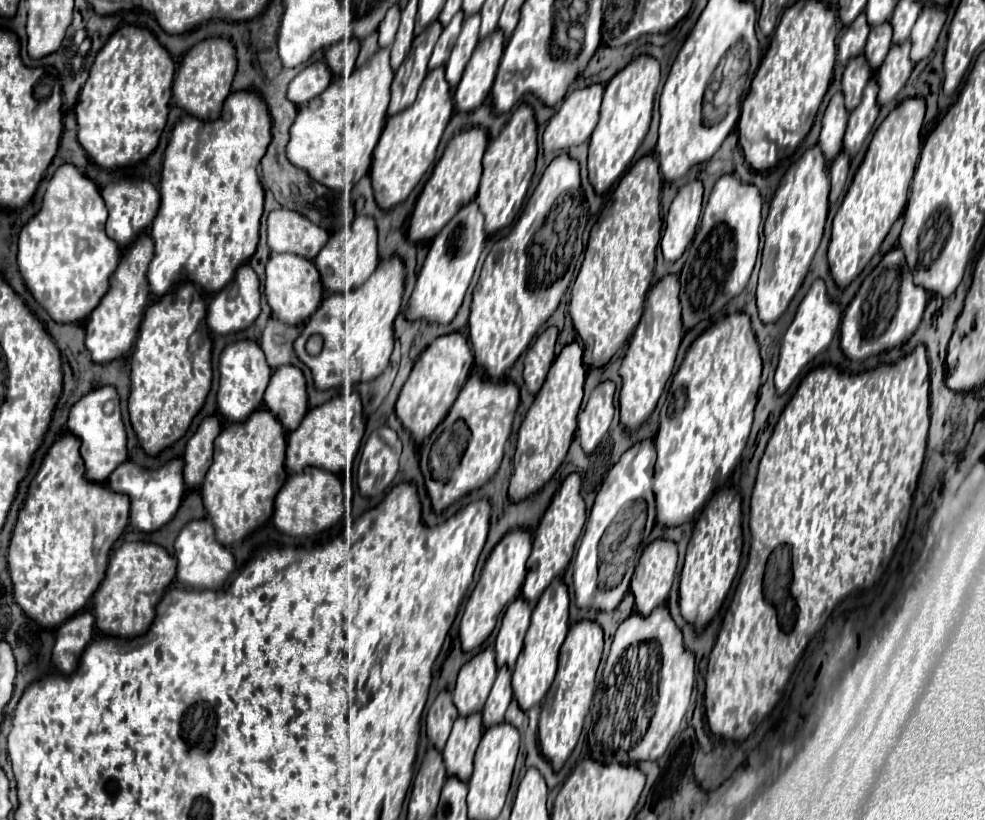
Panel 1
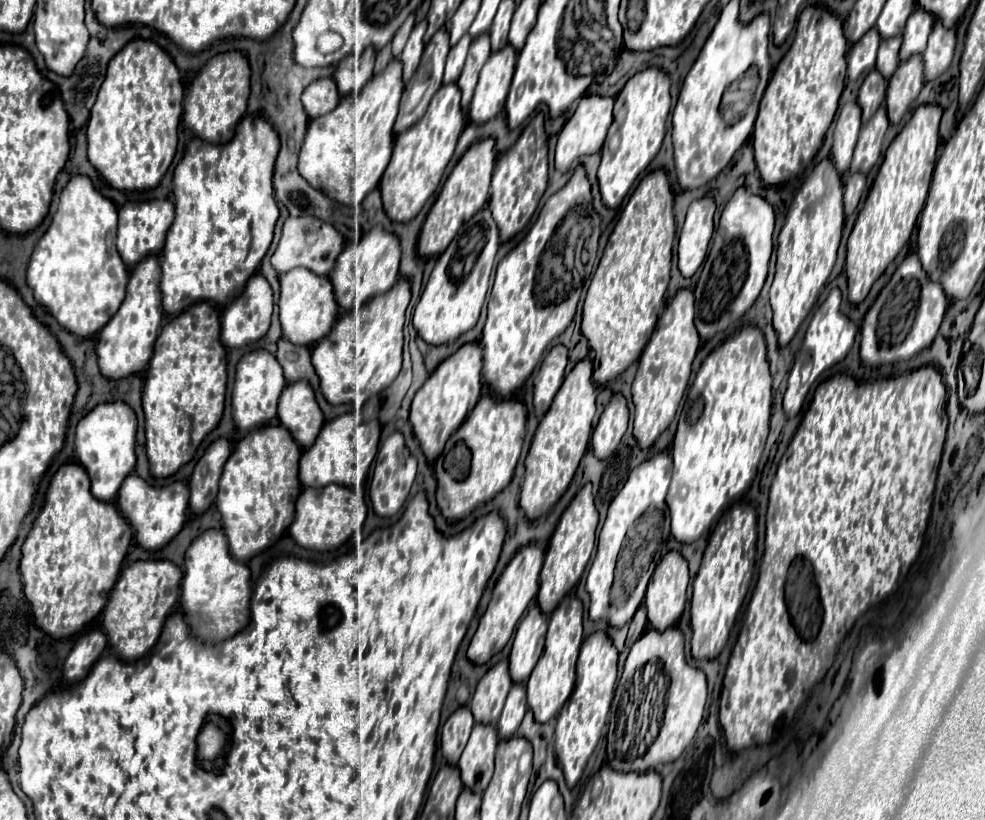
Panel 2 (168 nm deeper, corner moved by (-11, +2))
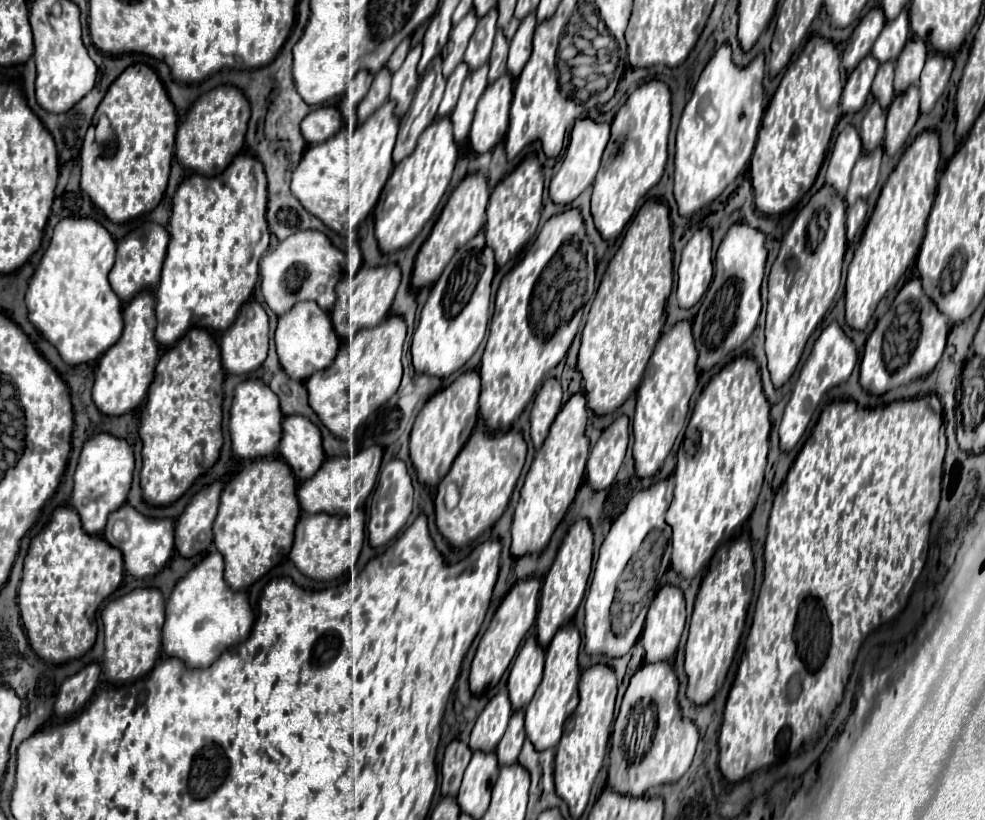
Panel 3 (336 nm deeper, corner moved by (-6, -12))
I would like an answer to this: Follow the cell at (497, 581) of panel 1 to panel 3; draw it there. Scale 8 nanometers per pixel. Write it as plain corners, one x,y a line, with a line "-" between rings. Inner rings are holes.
528,578
528,580
520,580
502,600
502,604
498,606
486,634
480,640
480,646
476,650
474,662
472,662
472,670
470,670
470,690
472,694
480,696
488,686
494,686
500,682
502,674
508,670
512,658
518,652
520,642
524,640
524,636
528,634
528,630
534,626
536,622
536,614
538,614
538,594
540,594
540,580
538,578

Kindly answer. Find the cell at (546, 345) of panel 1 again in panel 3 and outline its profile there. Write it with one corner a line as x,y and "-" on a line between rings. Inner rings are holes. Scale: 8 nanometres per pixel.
548,378
544,382
544,386
540,388
532,412
530,412
530,424
532,424
532,442
536,446
536,450
542,448
548,430
556,418
556,414
560,412
562,406
562,388
560,382
556,378

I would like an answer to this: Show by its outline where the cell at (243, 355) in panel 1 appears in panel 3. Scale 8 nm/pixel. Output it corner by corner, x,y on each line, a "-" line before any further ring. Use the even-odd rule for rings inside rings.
246,380
234,390
234,404
230,410
232,450
242,460
272,456
282,438
282,410
278,396
262,380

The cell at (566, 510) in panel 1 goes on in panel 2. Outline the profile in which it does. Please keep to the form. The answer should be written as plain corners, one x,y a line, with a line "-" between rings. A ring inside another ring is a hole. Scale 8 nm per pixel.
587,482
577,496
571,500
567,510
563,512
551,540
545,552
545,564
541,568
541,582
539,582
539,592
537,592
537,604
545,614
551,614
559,600
579,582
591,552
593,552
593,542
595,542
595,528
597,528
597,510
595,510
595,500
591,494
591,484

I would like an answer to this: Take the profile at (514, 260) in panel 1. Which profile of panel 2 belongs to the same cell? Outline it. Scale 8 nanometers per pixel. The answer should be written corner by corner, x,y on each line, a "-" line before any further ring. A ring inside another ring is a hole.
577,164
569,182
545,202
527,236
499,262
487,304
489,314
483,326
481,342
483,378
503,398
523,386
549,342
571,324
581,296
583,278
573,274
571,278
561,274
557,276
553,270
545,272
543,258
559,256
559,268
563,266
565,272
569,272
573,266
585,270
587,266
593,266
599,232
599,216
591,204
591,184
585,168
-
567,256
571,256
571,262
567,262

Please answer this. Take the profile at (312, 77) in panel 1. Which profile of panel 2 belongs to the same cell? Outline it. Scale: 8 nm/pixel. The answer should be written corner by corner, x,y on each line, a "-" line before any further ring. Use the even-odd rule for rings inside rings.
317,78
305,88
301,102
303,102
309,118
323,116
323,114
331,112
339,102
337,84
331,78

